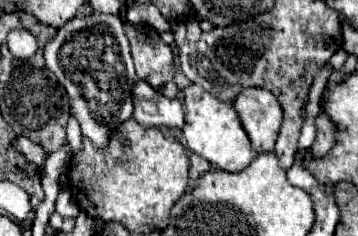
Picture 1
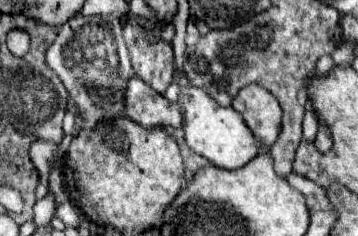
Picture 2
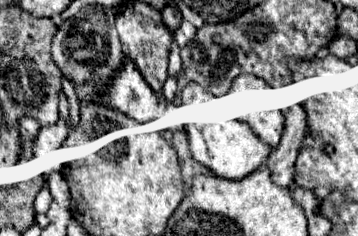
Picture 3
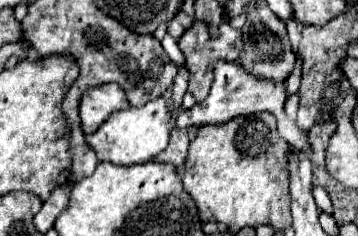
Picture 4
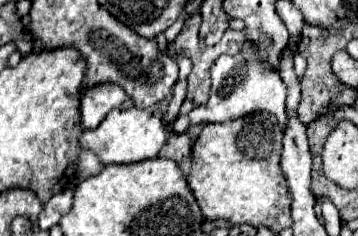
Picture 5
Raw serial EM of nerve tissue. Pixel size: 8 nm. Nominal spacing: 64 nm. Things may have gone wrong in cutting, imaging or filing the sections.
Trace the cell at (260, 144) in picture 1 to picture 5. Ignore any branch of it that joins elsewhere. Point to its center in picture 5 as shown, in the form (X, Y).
(94, 105)

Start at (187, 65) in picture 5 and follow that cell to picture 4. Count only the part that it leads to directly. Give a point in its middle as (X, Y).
(169, 45)

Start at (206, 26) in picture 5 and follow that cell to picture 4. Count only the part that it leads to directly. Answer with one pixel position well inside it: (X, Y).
(206, 8)

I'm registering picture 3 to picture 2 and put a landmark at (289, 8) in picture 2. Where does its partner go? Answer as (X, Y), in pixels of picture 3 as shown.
(287, 2)

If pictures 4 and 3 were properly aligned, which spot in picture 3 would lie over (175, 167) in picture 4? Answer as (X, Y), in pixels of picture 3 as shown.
(186, 178)

